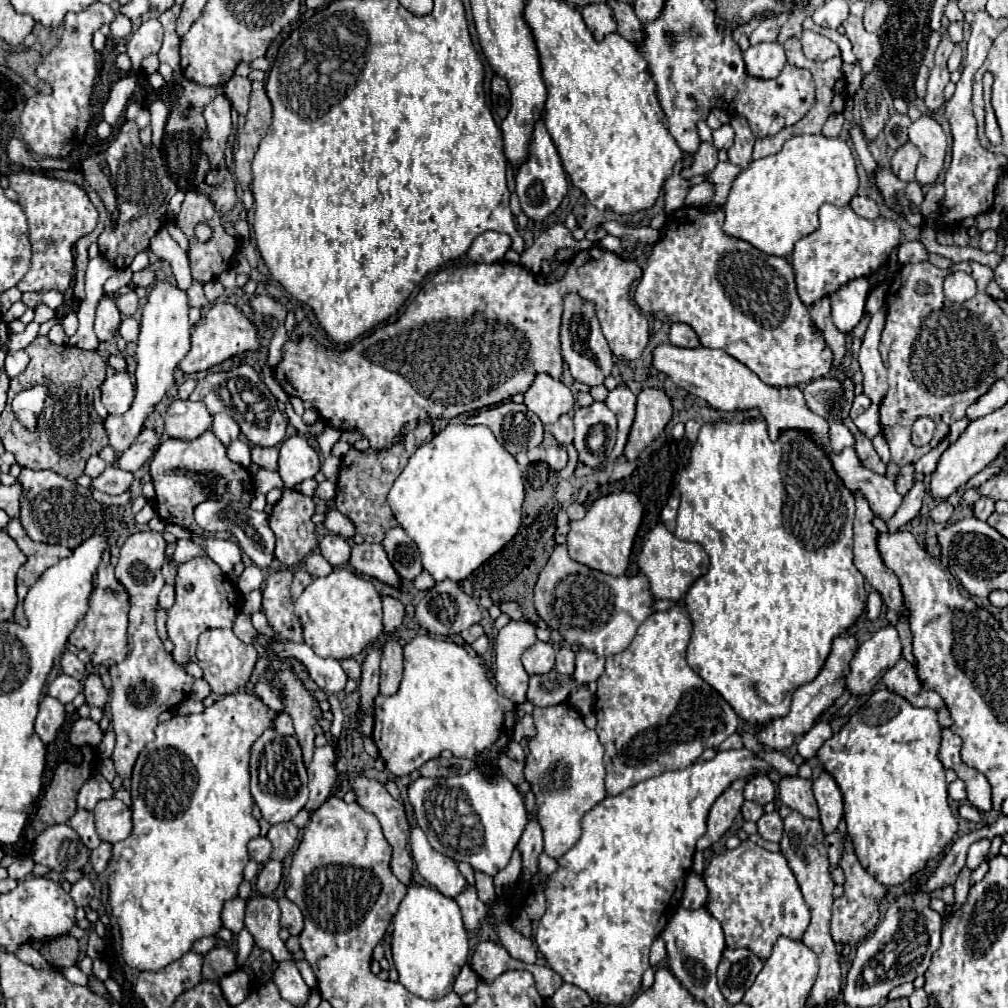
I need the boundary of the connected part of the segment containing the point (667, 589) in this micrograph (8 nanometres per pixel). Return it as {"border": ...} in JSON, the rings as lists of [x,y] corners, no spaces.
{"border":[[[661,522],[643,538],[641,552],[637,556],[639,570],[647,576],[651,594],[655,600],[681,600],[697,578],[705,576],[709,570],[709,556],[701,544],[685,542],[673,536]]]}

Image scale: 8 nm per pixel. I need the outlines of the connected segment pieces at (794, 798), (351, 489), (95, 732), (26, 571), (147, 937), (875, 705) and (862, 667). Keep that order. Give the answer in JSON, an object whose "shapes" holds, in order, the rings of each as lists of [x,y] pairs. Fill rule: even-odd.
{"shapes":[[[[799,776],[783,778],[779,780],[779,796],[785,806],[801,812],[805,818],[819,820],[819,808],[811,792],[811,780],[803,780]]],[[[419,424],[413,432],[407,432],[407,436],[399,442],[399,446],[391,448],[391,460],[389,460],[389,450],[365,450],[359,452],[351,448],[343,458],[341,458],[341,468],[339,468],[339,480],[337,480],[337,510],[345,514],[353,524],[357,534],[365,538],[365,542],[381,542],[385,532],[397,526],[397,520],[387,504],[387,492],[393,486],[393,480],[401,474],[401,470],[407,466],[409,458],[415,454],[415,450],[429,440],[433,440],[435,432],[431,424]],[[389,462],[389,464],[387,464]]],[[[79,718],[69,732],[69,740],[75,746],[99,746],[103,736],[105,734],[99,728],[99,724],[93,722],[91,718]]],[[[17,518],[9,522],[7,534],[17,542],[21,552],[27,556],[27,562],[17,572],[17,596],[19,596],[19,602],[23,602],[29,588],[37,582],[37,578],[47,568],[55,566],[59,560],[71,556],[73,552],[69,548],[61,548],[59,544],[51,546],[51,544],[41,544],[41,542],[29,540],[25,528],[21,526],[21,522]]],[[[235,692],[233,696],[225,696],[219,702],[215,702],[211,708],[207,708],[203,714],[191,714],[191,716],[173,716],[169,722],[163,722],[155,728],[155,740],[149,742],[131,774],[131,800],[133,800],[133,832],[127,840],[113,846],[113,864],[115,874],[109,884],[109,906],[113,912],[113,918],[119,924],[121,940],[123,940],[123,960],[129,968],[139,972],[157,972],[165,968],[167,964],[179,960],[183,954],[193,950],[193,942],[205,936],[213,936],[221,930],[221,910],[223,904],[237,896],[237,888],[243,882],[243,868],[249,862],[247,842],[259,836],[259,822],[253,818],[253,798],[249,794],[249,750],[251,744],[261,736],[261,732],[269,726],[273,726],[275,712],[271,712],[257,696],[249,696],[245,692]]],[[[877,690],[817,752],[821,766],[835,778],[843,792],[843,818],[853,850],[861,866],[883,886],[897,886],[925,872],[927,864],[943,854],[945,846],[953,842],[959,830],[957,818],[947,802],[945,768],[937,756],[939,746],[941,726],[937,722],[937,712],[931,708],[913,708],[895,692]]],[[[895,626],[881,628],[865,640],[851,660],[847,688],[853,694],[869,694],[883,674],[901,660],[901,640]]]]}

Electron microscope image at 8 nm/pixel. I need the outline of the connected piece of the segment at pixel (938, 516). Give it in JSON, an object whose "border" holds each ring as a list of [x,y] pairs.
{"border":[[[943,500],[943,502],[939,502],[939,504],[931,510],[931,520],[937,522],[937,524],[947,524],[949,518],[951,518],[951,514],[953,514],[953,510],[955,510],[953,504],[947,502],[947,500]]]}

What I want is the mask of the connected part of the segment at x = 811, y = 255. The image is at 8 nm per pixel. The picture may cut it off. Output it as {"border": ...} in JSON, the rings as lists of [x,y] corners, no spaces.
{"border":[[[823,204],[819,210],[819,228],[801,238],[793,250],[793,270],[797,276],[797,292],[805,306],[815,300],[833,294],[841,284],[861,276],[873,276],[889,260],[893,248],[901,244],[899,226],[879,216],[877,220],[865,220],[853,212],[851,206],[837,208],[833,204]]]}

